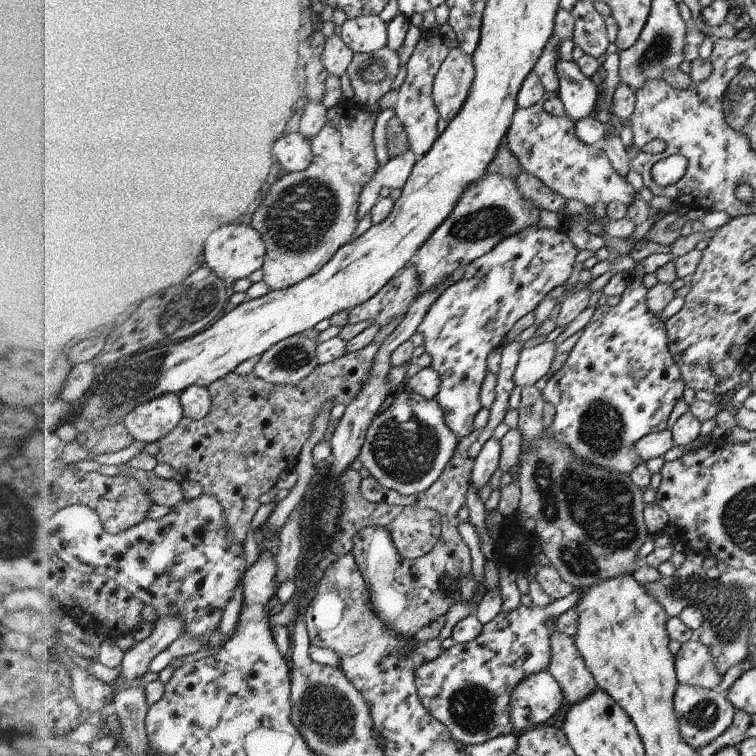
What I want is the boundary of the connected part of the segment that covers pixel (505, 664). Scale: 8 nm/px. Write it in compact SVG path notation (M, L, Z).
M521 605L517 610L508 613L501 611L494 620L483 626L483 631L475 640L465 644L457 643L455 646L452 646L452 648L444 650L439 658L431 662L426 662L423 666L420 666L419 669L415 670L415 686L418 688L419 699L424 708L426 708L426 711L430 712L433 718L438 719L440 723L443 723L444 726L447 727L447 730L451 732L452 739L464 745L482 745L486 740L491 741L494 738L508 735L508 732L513 732L510 701L515 687L530 674L544 671L545 669L547 670L551 663L551 638L545 626L546 620L551 616L553 616L552 610L548 610L547 607L540 608L533 605L529 608Z

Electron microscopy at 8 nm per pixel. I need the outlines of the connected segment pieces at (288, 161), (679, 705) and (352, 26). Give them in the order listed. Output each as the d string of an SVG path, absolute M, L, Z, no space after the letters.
M300 131L284 136L276 144L275 154L282 164L283 173L307 170L314 161L311 140Z
M679 684L674 697L675 714L679 720L679 734L683 742L690 747L700 749L720 737L734 721L735 706L727 698L725 692L716 689L704 689L695 685Z
M361 15L342 24L340 37L354 53L375 53L387 47L387 24L378 15Z

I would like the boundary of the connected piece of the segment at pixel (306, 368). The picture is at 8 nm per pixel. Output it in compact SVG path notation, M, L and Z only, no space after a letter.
M289 337L261 357L254 373L276 385L298 385L320 366L317 350L314 339Z

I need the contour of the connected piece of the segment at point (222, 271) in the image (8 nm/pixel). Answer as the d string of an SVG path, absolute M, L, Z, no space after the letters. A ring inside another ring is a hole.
M237 222L222 226L212 234L203 260L220 278L233 285L252 276L256 270L263 269L267 262L267 253L267 243L263 235L254 226L246 226L246 224Z

